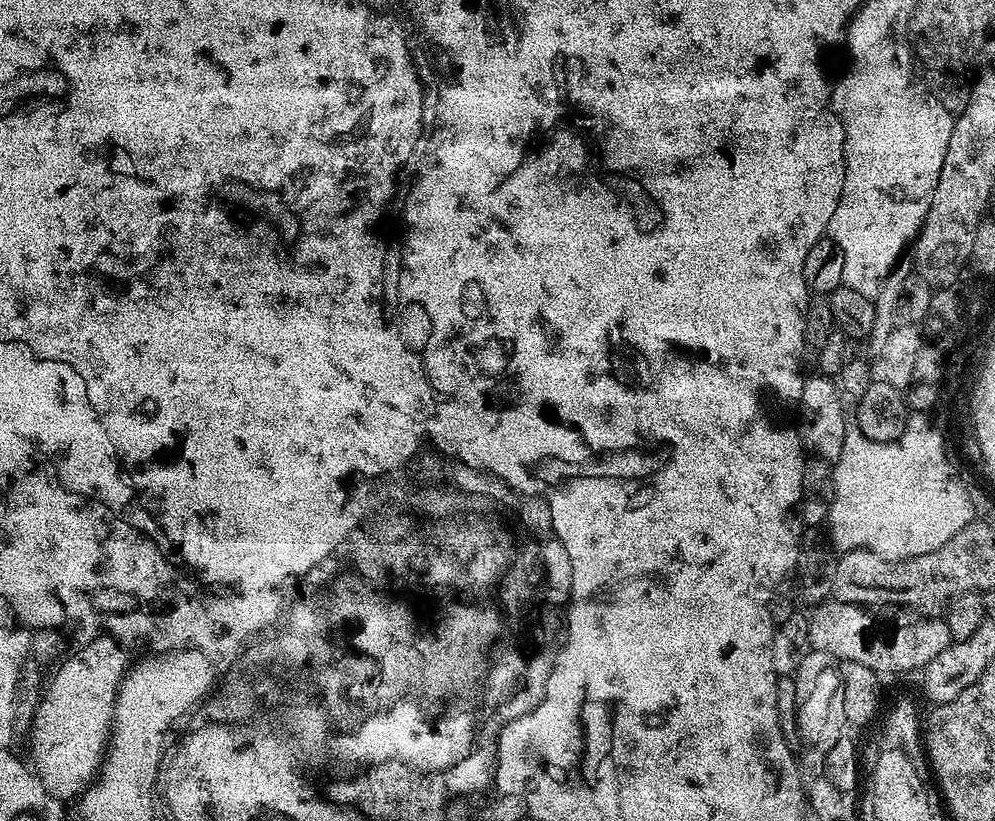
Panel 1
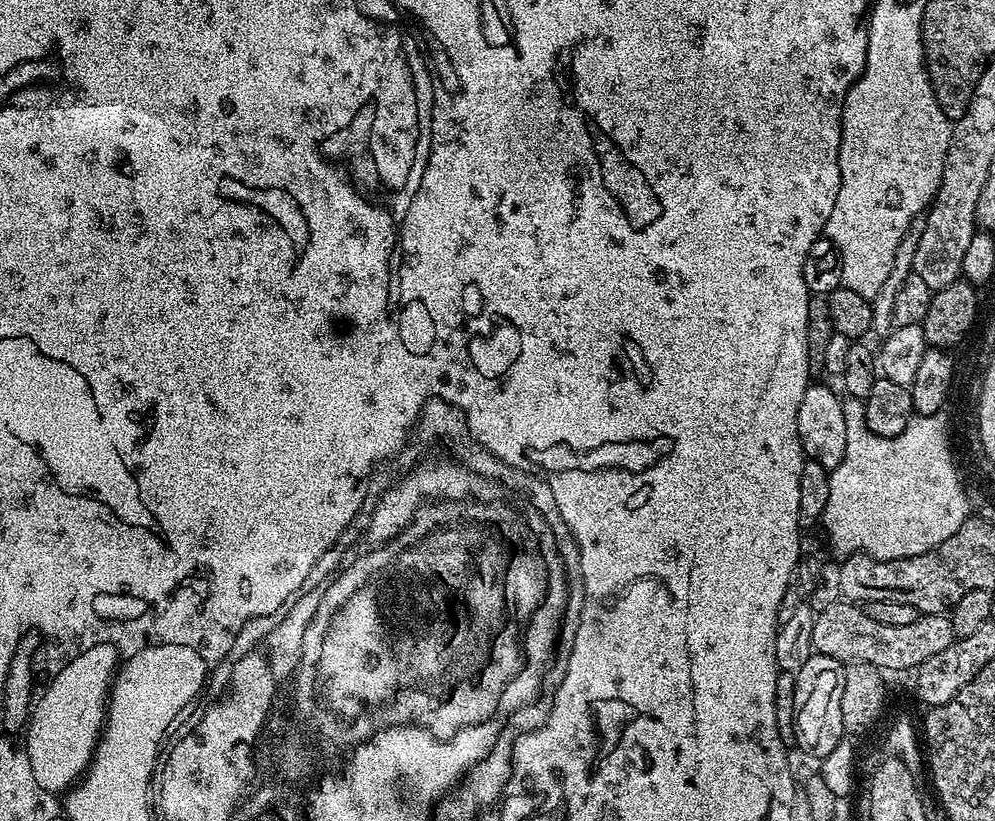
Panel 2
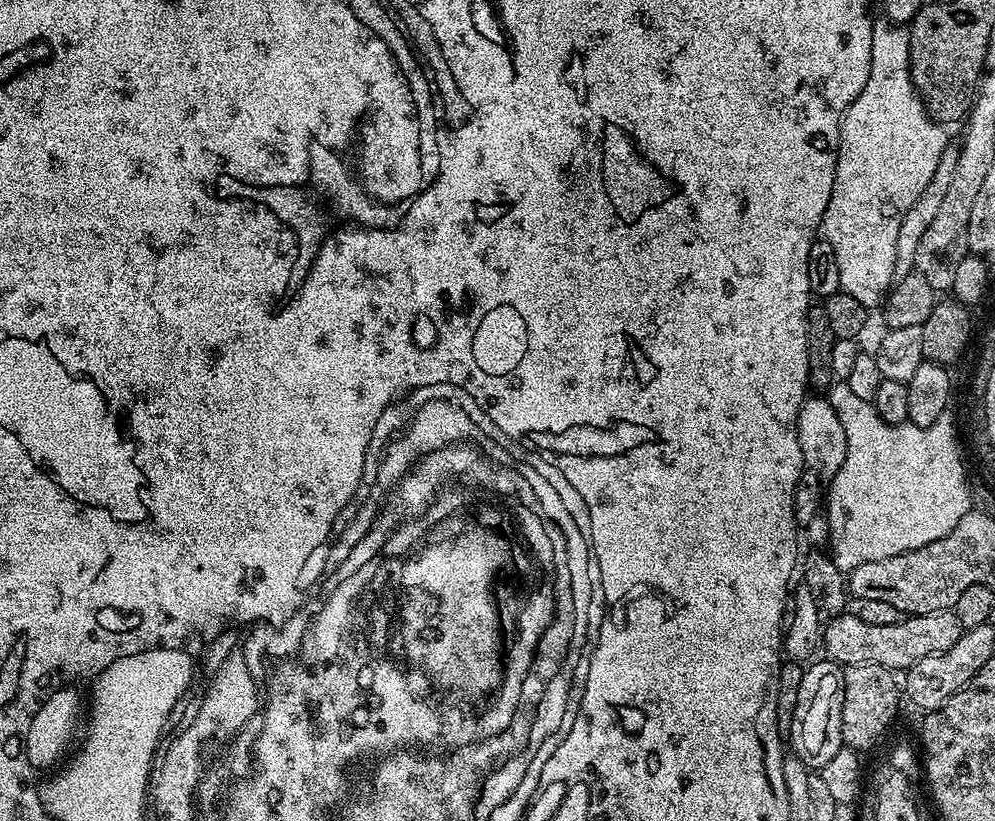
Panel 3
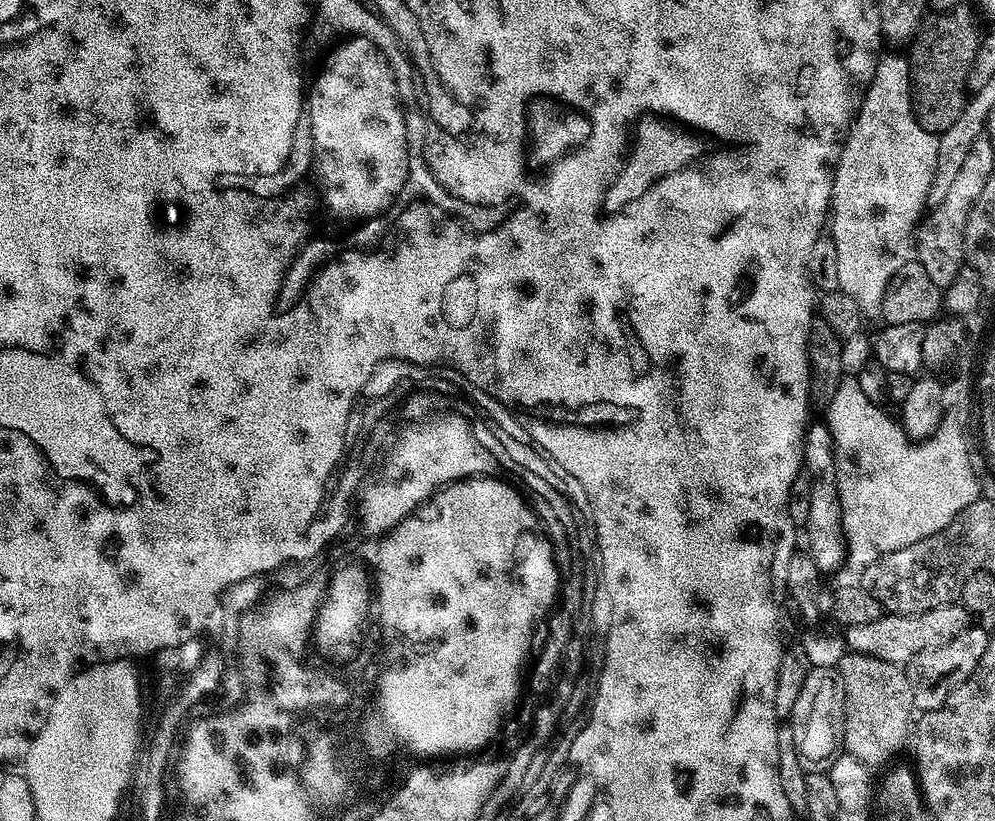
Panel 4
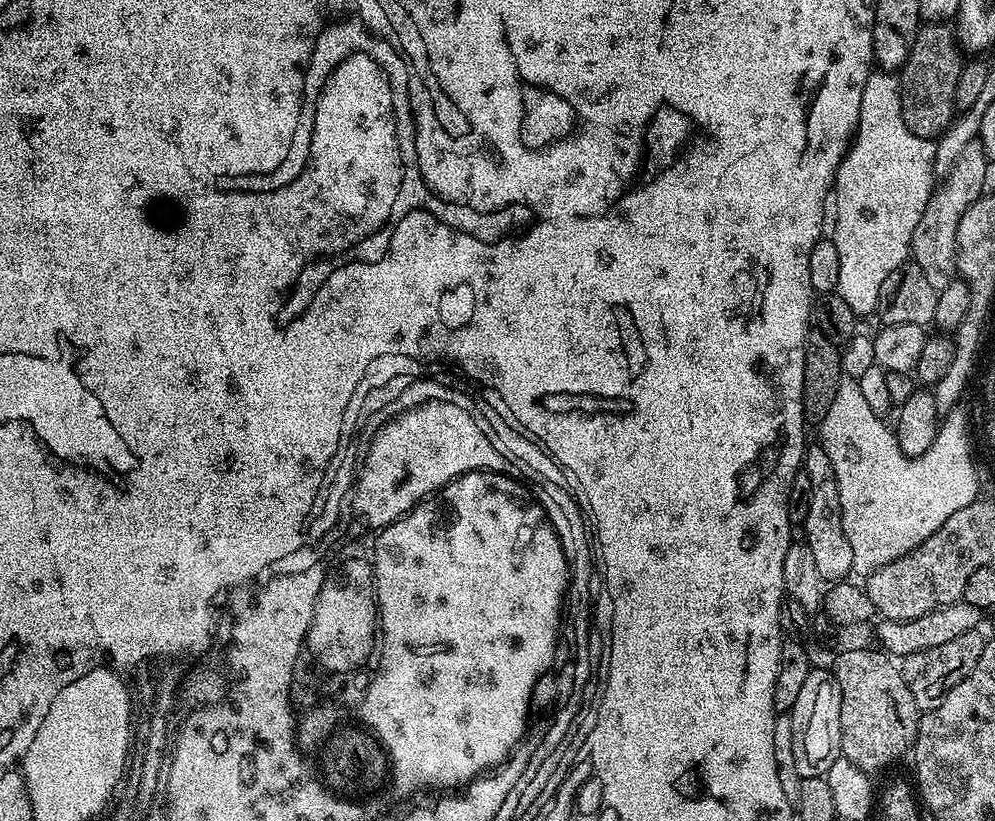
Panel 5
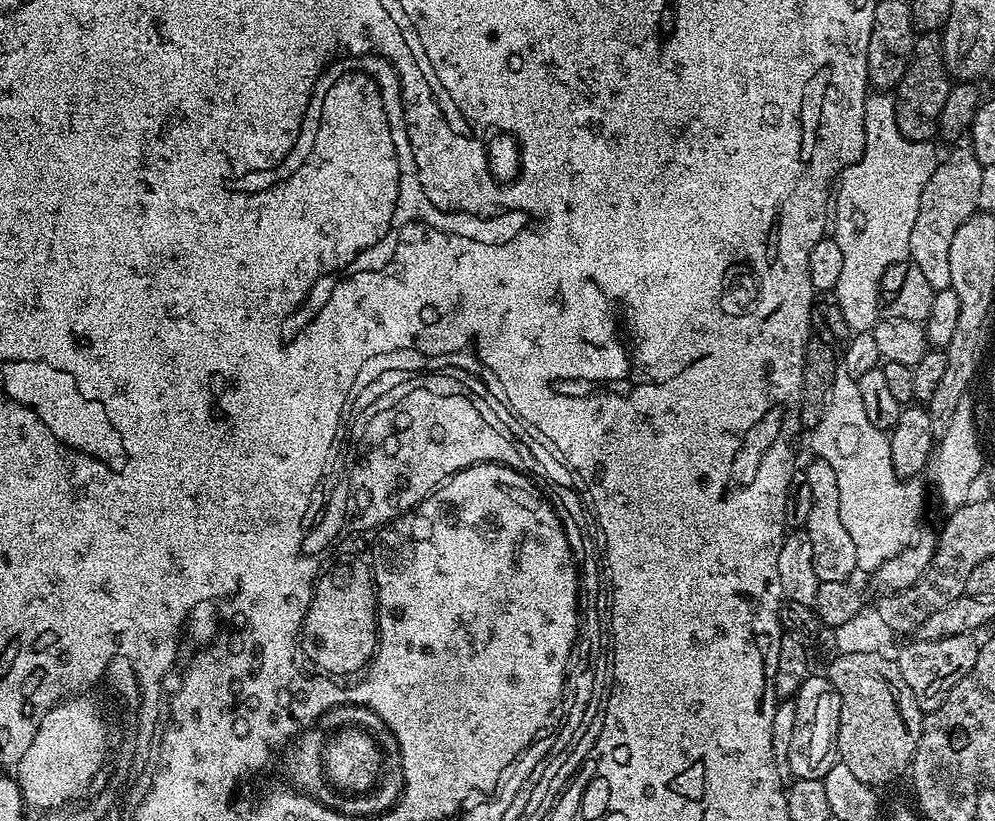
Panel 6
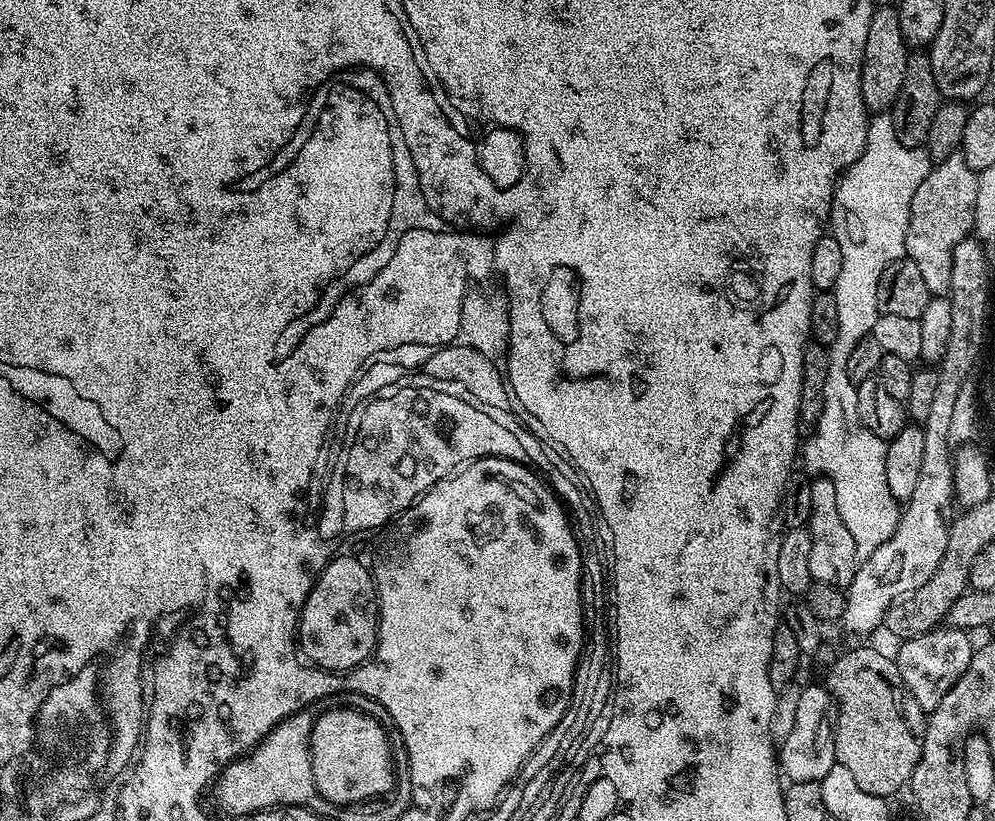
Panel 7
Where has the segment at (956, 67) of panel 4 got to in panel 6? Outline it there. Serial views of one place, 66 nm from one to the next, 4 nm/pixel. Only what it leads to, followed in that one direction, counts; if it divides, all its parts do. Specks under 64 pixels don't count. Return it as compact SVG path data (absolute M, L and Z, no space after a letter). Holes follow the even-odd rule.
M934 32L919 33L906 74L894 89L898 130L902 130L906 139L931 141L939 133L940 115L942 106L946 106L949 87L950 77L944 69L941 37Z

